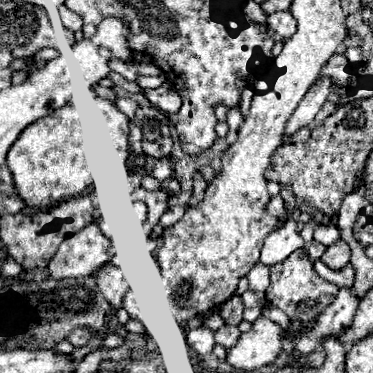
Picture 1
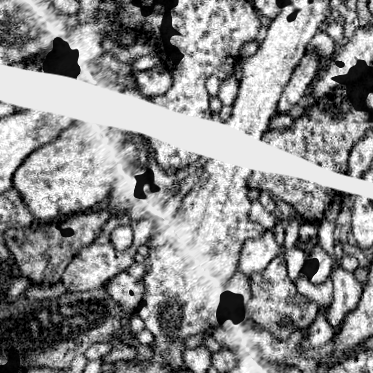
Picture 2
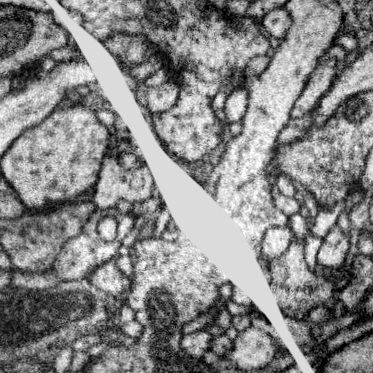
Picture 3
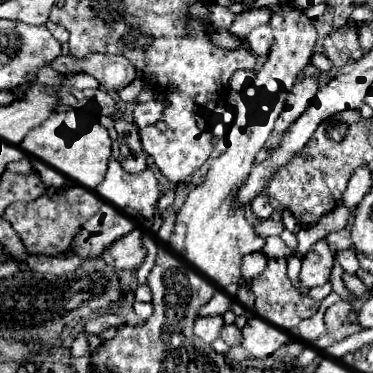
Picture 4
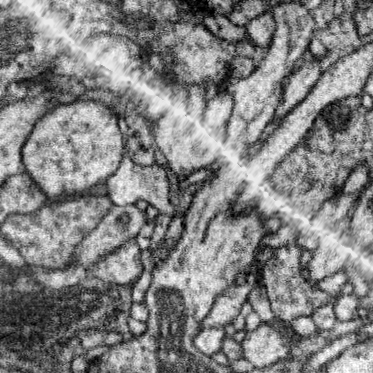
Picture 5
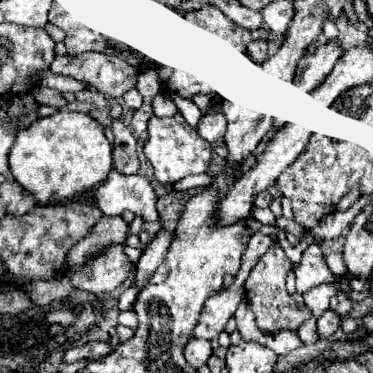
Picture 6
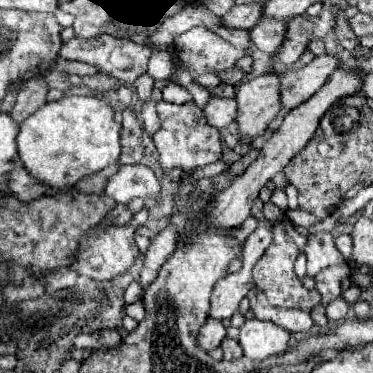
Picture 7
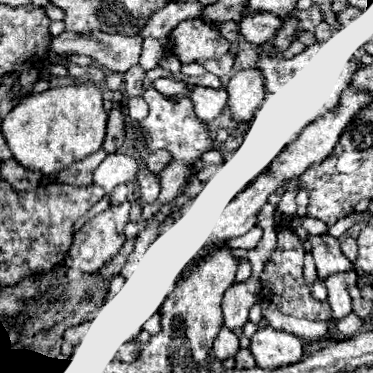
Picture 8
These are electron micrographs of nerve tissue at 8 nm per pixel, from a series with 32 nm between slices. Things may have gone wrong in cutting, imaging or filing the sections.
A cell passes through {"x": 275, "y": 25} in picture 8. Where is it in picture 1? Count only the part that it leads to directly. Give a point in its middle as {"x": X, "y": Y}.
{"x": 283, "y": 23}

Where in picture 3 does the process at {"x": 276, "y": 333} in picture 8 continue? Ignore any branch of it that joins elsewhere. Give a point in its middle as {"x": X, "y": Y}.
{"x": 255, "y": 349}

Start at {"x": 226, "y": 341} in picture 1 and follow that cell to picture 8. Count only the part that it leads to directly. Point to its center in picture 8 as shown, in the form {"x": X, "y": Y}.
{"x": 245, "y": 360}

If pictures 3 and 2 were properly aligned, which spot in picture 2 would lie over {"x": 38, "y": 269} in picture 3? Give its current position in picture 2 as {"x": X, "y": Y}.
{"x": 49, "y": 280}

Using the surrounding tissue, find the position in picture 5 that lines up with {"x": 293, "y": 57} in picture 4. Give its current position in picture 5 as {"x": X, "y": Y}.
{"x": 293, "y": 46}

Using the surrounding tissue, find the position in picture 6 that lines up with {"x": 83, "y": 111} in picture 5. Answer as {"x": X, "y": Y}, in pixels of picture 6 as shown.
{"x": 68, "y": 123}

